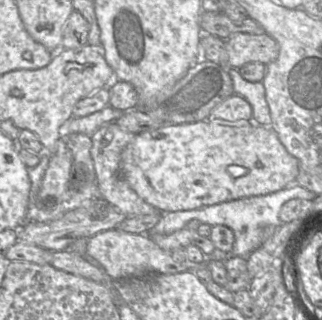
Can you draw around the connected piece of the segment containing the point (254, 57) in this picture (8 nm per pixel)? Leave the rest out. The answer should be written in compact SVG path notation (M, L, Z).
M236 33L225 40L225 49L228 67L234 69L253 62L268 65L277 59L280 51L276 40L266 33Z

